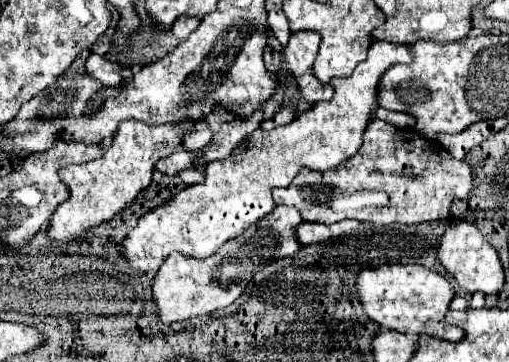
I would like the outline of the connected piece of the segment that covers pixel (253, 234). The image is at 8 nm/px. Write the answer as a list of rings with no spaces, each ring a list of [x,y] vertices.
[[[277,206],[269,216],[261,218],[257,224],[249,226],[239,238],[229,240],[225,246],[219,248],[213,256],[205,260],[187,258],[179,252],[173,252],[159,268],[157,276],[153,278],[153,306],[159,314],[161,324],[173,324],[179,320],[195,318],[201,314],[211,314],[219,308],[225,308],[241,296],[247,282],[259,272],[263,266],[295,254],[301,244],[295,238],[295,228],[301,224],[301,216],[297,208]]]

